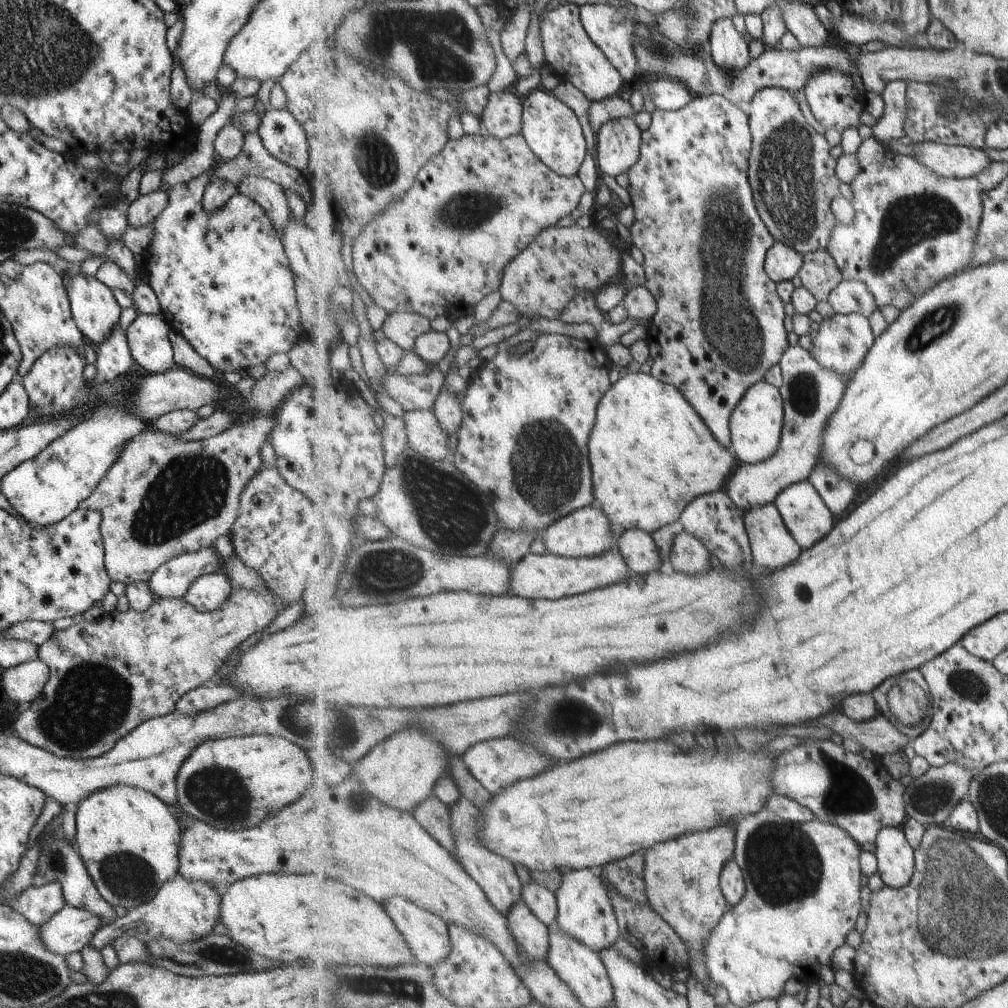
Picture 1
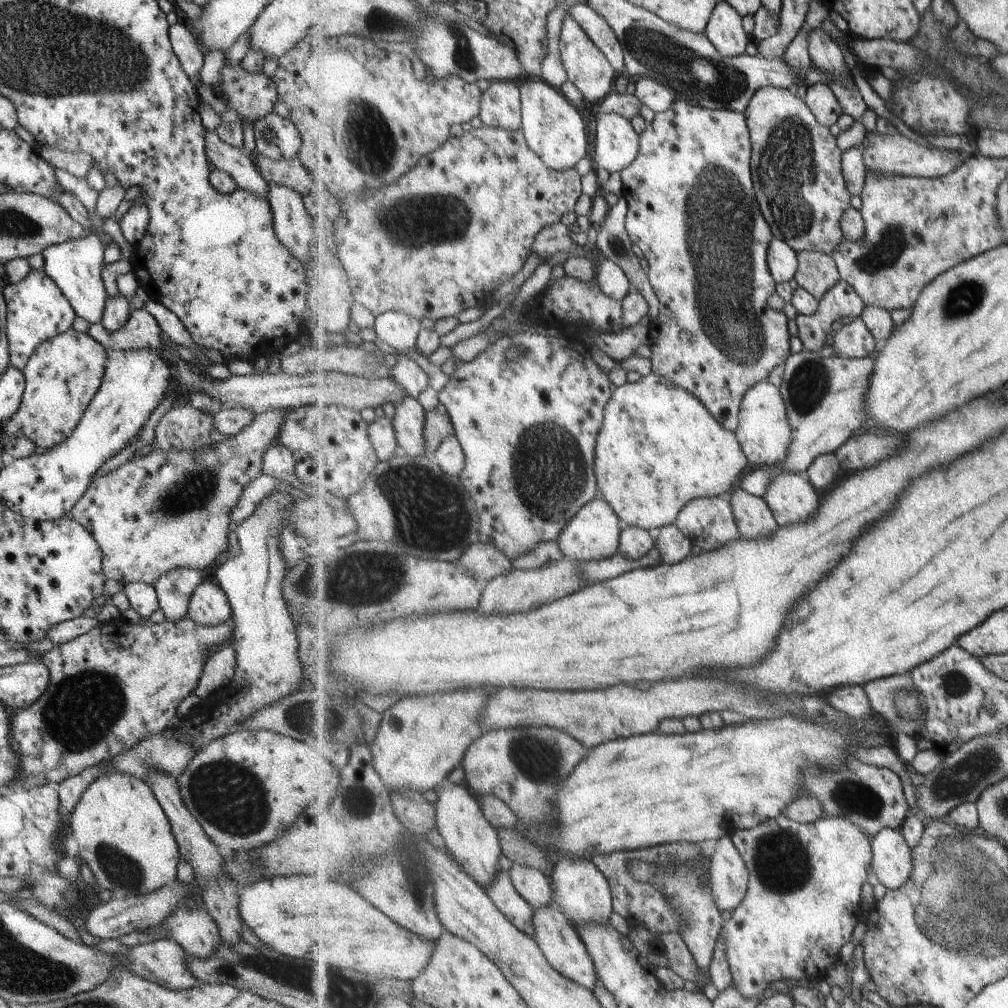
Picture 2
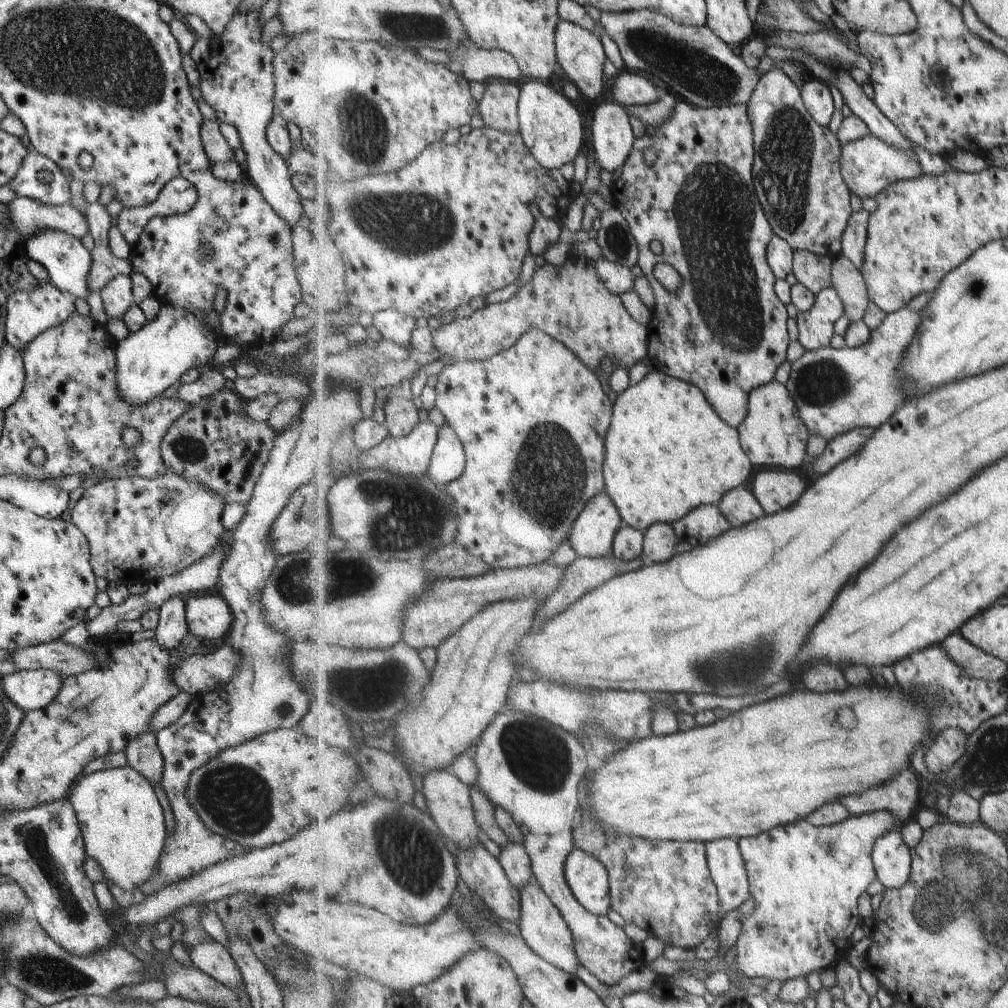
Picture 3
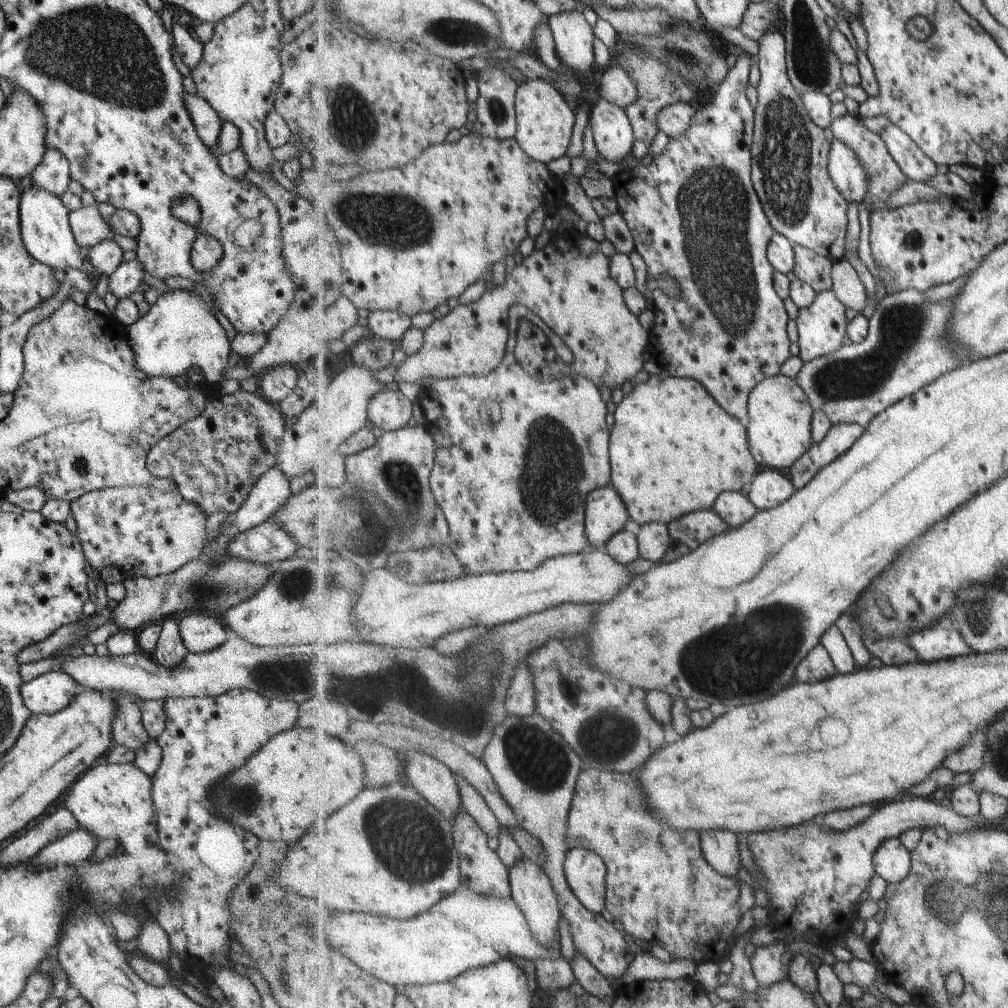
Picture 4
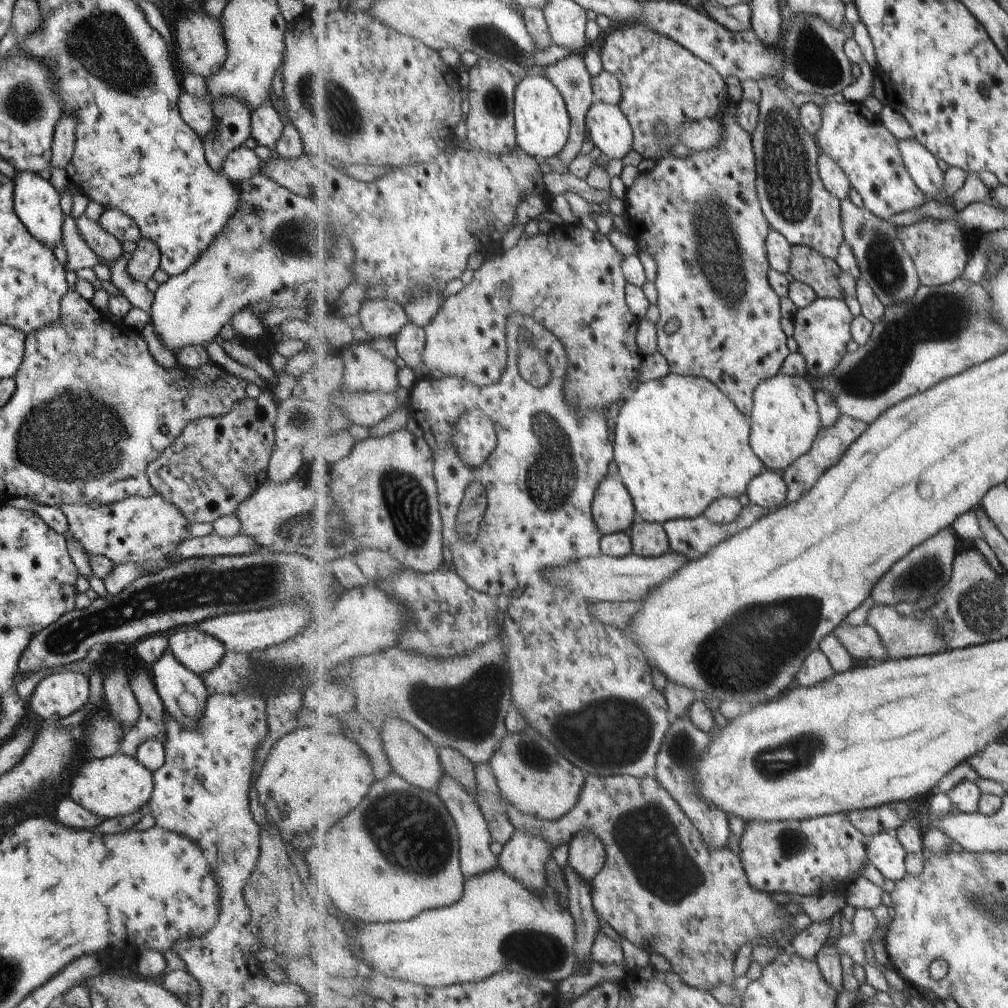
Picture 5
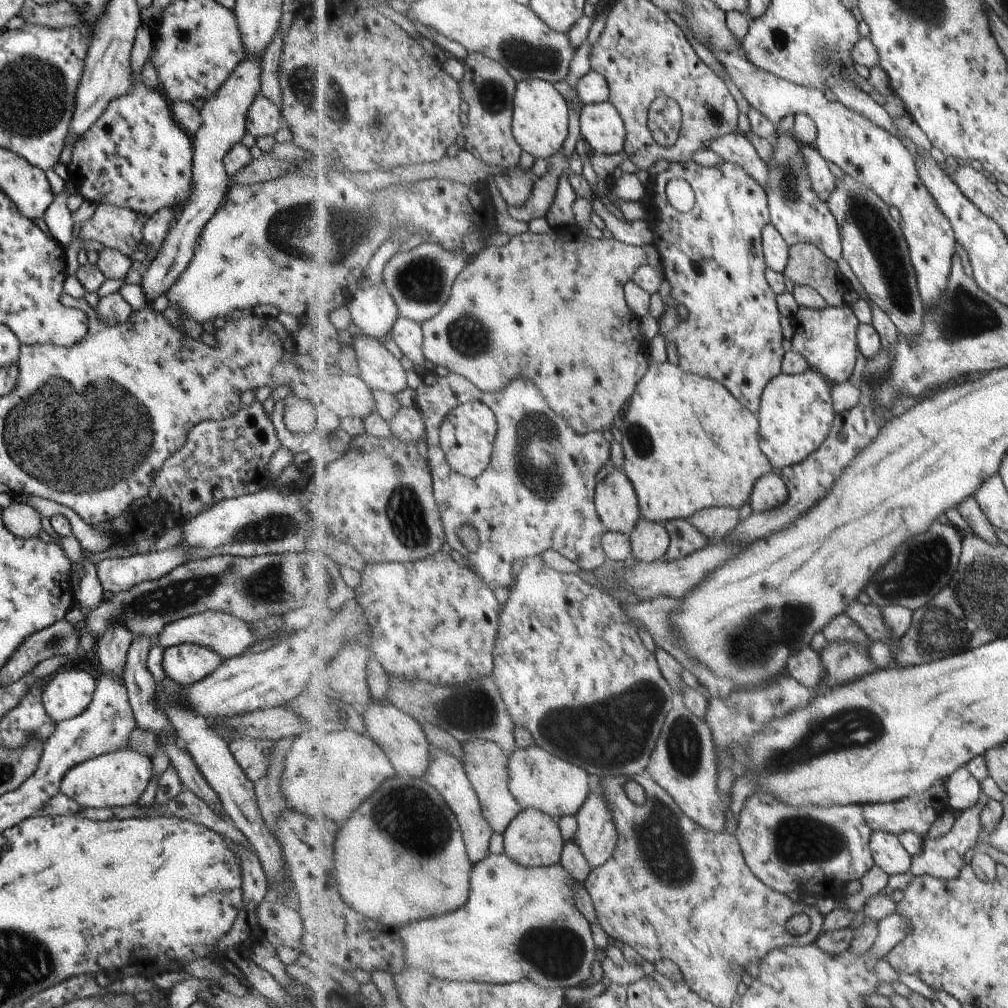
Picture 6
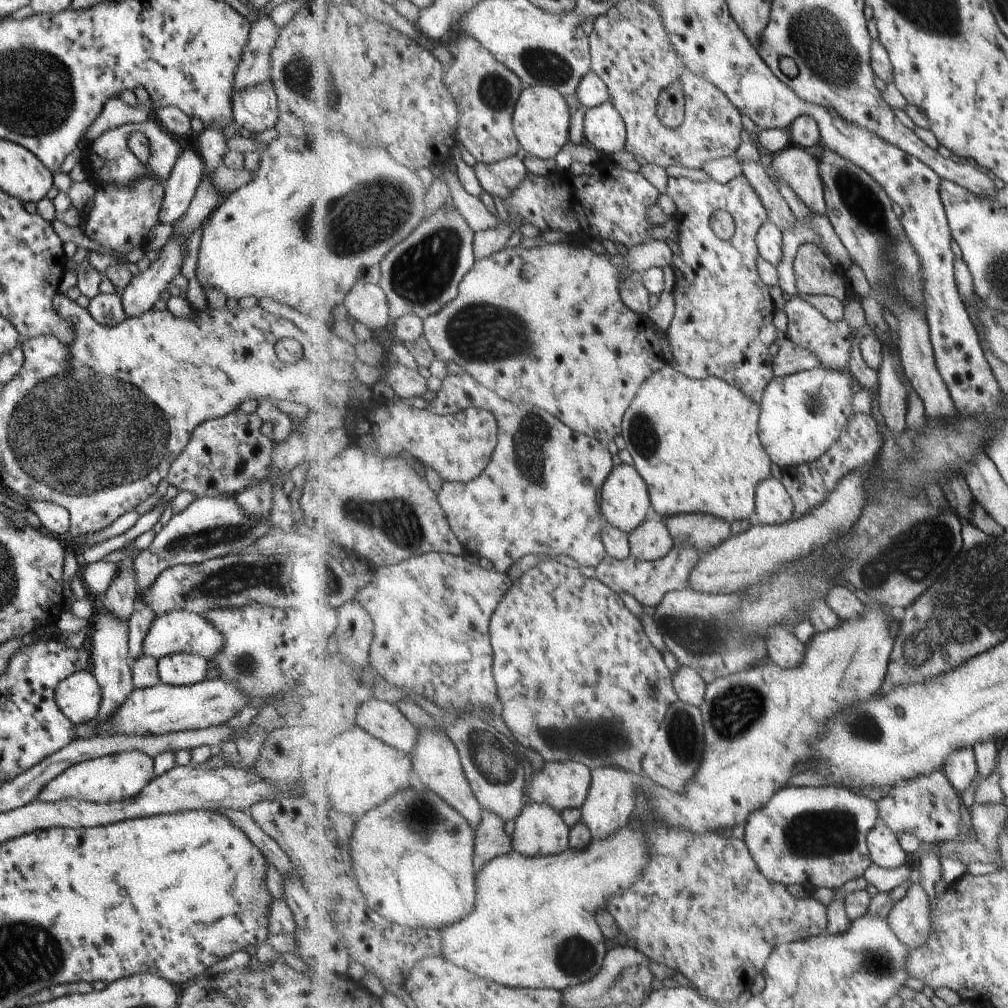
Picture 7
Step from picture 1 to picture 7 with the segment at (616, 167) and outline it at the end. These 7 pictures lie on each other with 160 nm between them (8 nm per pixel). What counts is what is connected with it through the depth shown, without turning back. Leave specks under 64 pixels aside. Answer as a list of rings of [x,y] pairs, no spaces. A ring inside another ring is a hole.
[[[612,103],[586,110],[584,132],[586,143],[605,154],[626,149],[626,122]]]

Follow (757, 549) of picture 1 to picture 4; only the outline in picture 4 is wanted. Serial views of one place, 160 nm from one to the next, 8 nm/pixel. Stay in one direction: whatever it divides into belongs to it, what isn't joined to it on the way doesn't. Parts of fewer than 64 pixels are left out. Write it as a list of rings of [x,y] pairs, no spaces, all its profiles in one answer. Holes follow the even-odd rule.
[[[736,491],[723,492],[714,505],[715,513],[719,514],[731,528],[743,526],[760,512],[748,496],[743,496],[740,493]]]

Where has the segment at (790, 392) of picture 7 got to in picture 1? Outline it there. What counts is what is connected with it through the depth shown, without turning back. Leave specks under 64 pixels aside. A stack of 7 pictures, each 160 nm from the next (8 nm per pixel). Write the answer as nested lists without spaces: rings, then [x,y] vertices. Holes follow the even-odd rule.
[[[758,382],[746,392],[738,408],[734,410],[730,422],[731,448],[736,452],[738,460],[754,465],[766,461],[778,452],[782,443],[785,412],[785,402],[780,388],[770,382]]]

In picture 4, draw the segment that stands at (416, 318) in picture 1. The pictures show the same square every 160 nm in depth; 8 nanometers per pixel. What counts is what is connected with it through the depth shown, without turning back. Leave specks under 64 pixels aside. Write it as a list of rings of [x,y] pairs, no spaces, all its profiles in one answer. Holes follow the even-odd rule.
[[[397,310],[371,311],[368,326],[375,335],[389,341],[401,340],[414,325],[412,318]]]

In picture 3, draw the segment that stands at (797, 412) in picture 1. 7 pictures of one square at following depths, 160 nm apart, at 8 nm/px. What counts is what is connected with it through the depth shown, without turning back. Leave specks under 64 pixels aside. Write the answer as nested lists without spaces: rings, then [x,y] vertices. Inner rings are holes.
[[[909,306],[893,313],[887,313],[887,318],[877,330],[872,330],[870,342],[859,348],[849,348],[845,345],[841,349],[824,347],[820,350],[805,351],[804,354],[792,362],[791,377],[787,382],[798,406],[798,415],[806,424],[809,434],[819,434],[827,442],[833,442],[837,436],[847,434],[855,428],[879,428],[887,424],[896,410],[900,410],[907,402],[907,394],[913,390],[913,380],[903,374],[903,360],[907,348],[911,346],[913,338],[919,332],[923,322],[923,309],[913,310]]]

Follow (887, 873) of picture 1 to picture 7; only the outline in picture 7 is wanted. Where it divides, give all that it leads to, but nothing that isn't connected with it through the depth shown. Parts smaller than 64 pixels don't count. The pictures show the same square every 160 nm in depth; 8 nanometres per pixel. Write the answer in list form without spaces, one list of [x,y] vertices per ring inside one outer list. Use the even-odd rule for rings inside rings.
[[[879,819],[878,825],[871,830],[868,842],[873,863],[883,869],[897,869],[905,866],[909,858],[908,853],[902,848],[898,835],[882,819]]]

